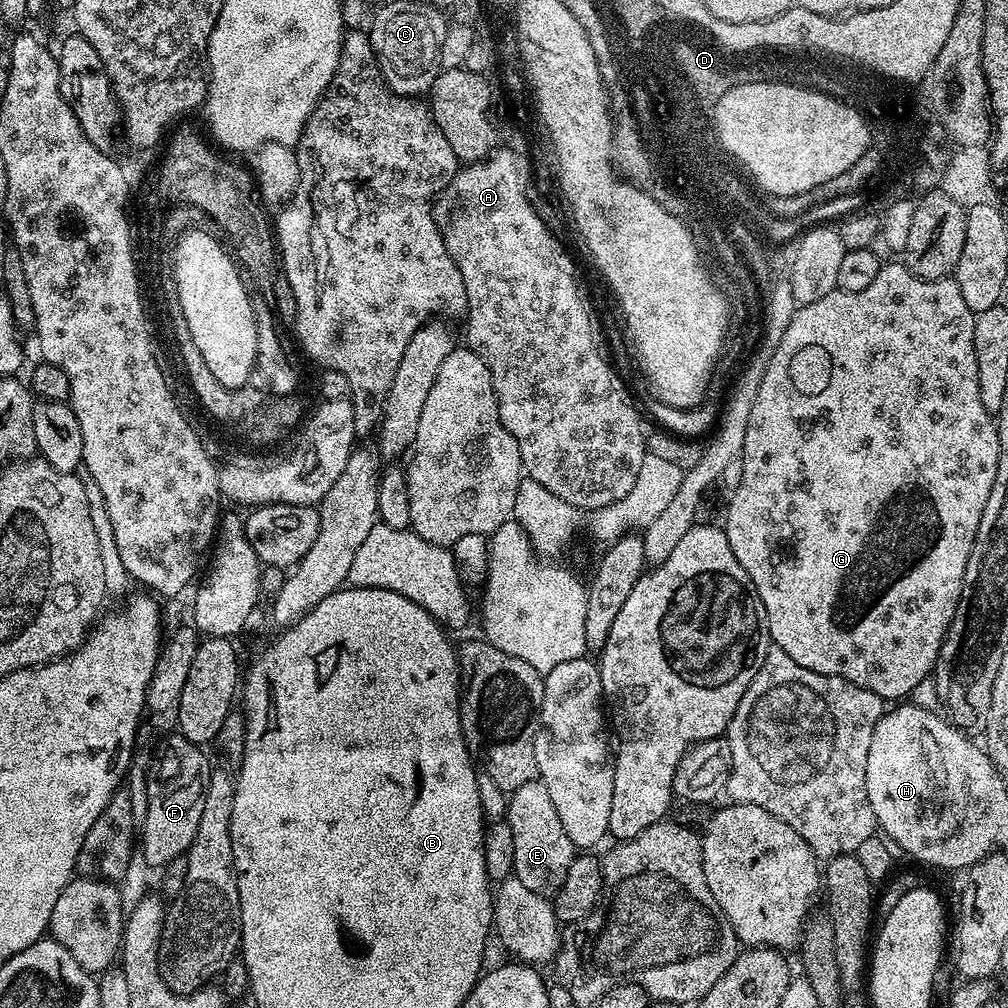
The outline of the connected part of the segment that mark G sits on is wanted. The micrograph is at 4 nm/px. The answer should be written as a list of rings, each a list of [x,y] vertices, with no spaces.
[[[888,262],[878,270],[878,278],[866,286],[866,290],[857,292],[835,291],[826,294],[826,298],[818,298],[818,302],[810,302],[797,307],[793,314],[793,320],[774,350],[769,365],[766,366],[765,378],[758,388],[758,398],[754,402],[750,413],[749,429],[746,430],[746,440],[742,463],[740,468],[740,485],[728,504],[728,517],[722,521],[722,527],[726,538],[730,542],[730,550],[734,550],[734,558],[742,562],[742,570],[750,574],[750,582],[754,582],[754,590],[758,590],[758,598],[762,598],[762,606],[766,606],[766,618],[768,619],[768,634],[771,643],[775,647],[786,650],[798,666],[806,666],[806,670],[814,670],[814,674],[826,674],[827,676],[840,676],[843,680],[854,682],[866,690],[881,696],[886,702],[900,702],[911,697],[912,691],[933,675],[936,667],[936,659],[940,656],[940,647],[943,644],[944,635],[947,634],[955,611],[958,610],[960,591],[963,588],[963,576],[966,574],[967,559],[970,557],[971,547],[974,546],[975,535],[978,533],[978,524],[982,519],[982,510],[986,507],[986,500],[990,497],[990,490],[994,484],[995,474],[998,471],[999,440],[998,430],[993,413],[982,406],[982,394],[978,394],[978,362],[974,362],[974,322],[976,313],[966,306],[962,299],[962,290],[958,290],[955,279],[923,280],[913,276],[909,268],[903,263]]]

